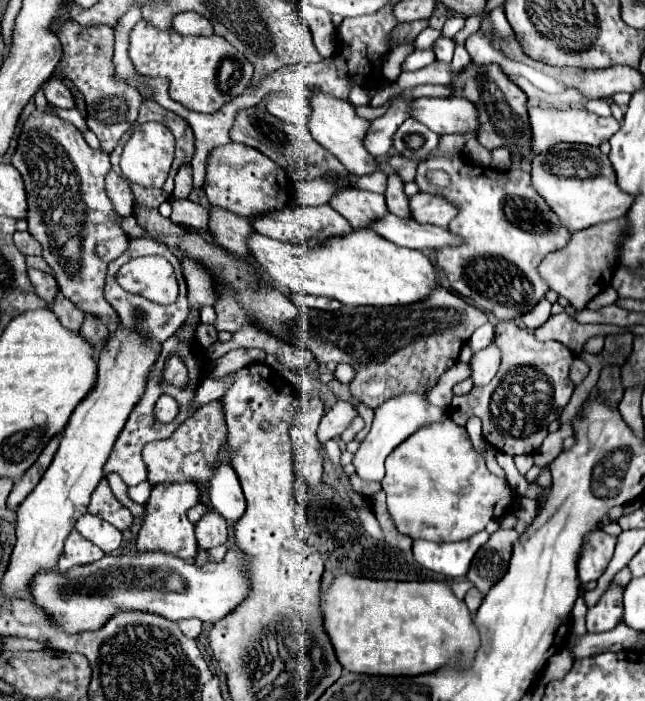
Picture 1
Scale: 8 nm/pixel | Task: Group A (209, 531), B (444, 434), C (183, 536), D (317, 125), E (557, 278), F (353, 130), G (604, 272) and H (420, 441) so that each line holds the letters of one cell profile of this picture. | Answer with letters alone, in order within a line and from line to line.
A
B H
C
D F
E G

